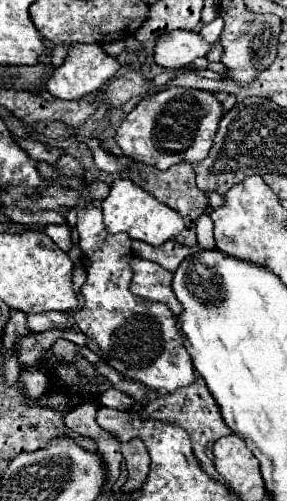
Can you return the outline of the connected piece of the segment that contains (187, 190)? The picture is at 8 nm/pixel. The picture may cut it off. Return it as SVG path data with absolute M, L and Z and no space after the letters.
M131 160L129 168L125 170L125 174L135 182L135 184L145 188L147 192L151 192L159 202L171 206L187 224L187 228L175 236L175 242L179 244L185 244L185 246L197 246L197 236L195 236L195 220L199 214L203 214L207 210L207 196L195 186L195 172L191 168L189 162L181 162L181 164L175 164L167 170L157 170L153 166L147 166L143 163L136 163Z

